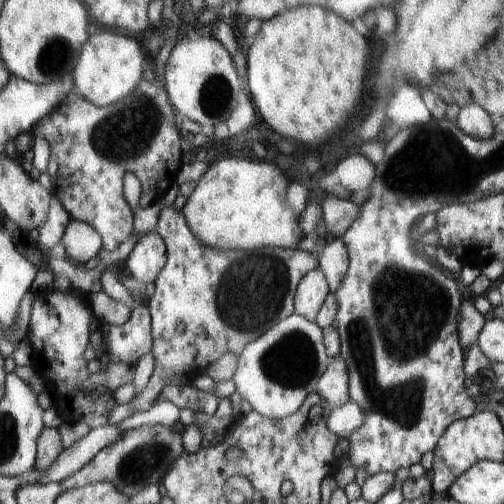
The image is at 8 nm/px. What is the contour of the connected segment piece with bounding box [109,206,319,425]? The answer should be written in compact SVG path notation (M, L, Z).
M164 206L159 215L159 220L156 224L156 232L162 238L164 245L166 246L166 265L162 268L162 271L158 274L157 279L155 280L154 286L156 287L156 292L152 294L152 298L148 300L148 310L151 316L151 336L153 339L152 352L156 361L156 368L148 386L140 392L140 394L135 394L134 398L126 404L116 404L116 407L113 409L113 413L109 416L110 425L118 425L120 422L126 420L126 418L132 417L134 414L142 413L148 410L150 406L157 400L158 396L161 394L161 391L167 385L186 385L192 383L192 380L195 375L204 373L205 369L209 367L211 363L216 361L220 356L223 356L226 352L232 352L234 356L238 357L242 350L246 347L248 342L252 340L257 340L260 334L265 334L270 331L270 328L273 328L285 320L288 316L291 316L293 312L293 299L294 294L299 284L299 281L312 270L319 269L317 258L309 252L304 252L301 249L282 249L279 247L263 247L262 249L255 249L254 251L238 251L233 249L219 250L216 248L211 248L206 244L203 244L190 230L184 217L182 210L175 210L174 208L168 208Z

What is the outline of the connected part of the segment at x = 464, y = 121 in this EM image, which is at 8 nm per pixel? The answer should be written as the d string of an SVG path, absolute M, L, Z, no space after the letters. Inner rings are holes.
M473 102L460 108L458 120L456 120L459 130L471 138L484 141L493 136L494 121L494 118L491 118L479 105L473 104Z

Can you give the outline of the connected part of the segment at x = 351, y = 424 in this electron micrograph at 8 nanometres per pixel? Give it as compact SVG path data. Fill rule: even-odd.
M353 403L327 408L324 422L331 434L347 439L364 423L363 411Z

